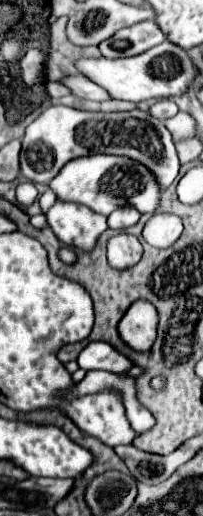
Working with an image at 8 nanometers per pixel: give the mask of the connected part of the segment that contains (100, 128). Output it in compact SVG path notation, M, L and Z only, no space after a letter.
M52 105L26 129L20 153L20 171L32 183L50 183L70 159L94 153L126 155L138 163L146 163L158 175L162 189L178 177L180 169L178 153L168 153L168 129L164 121L150 113L140 109L126 113L90 113L66 105Z

